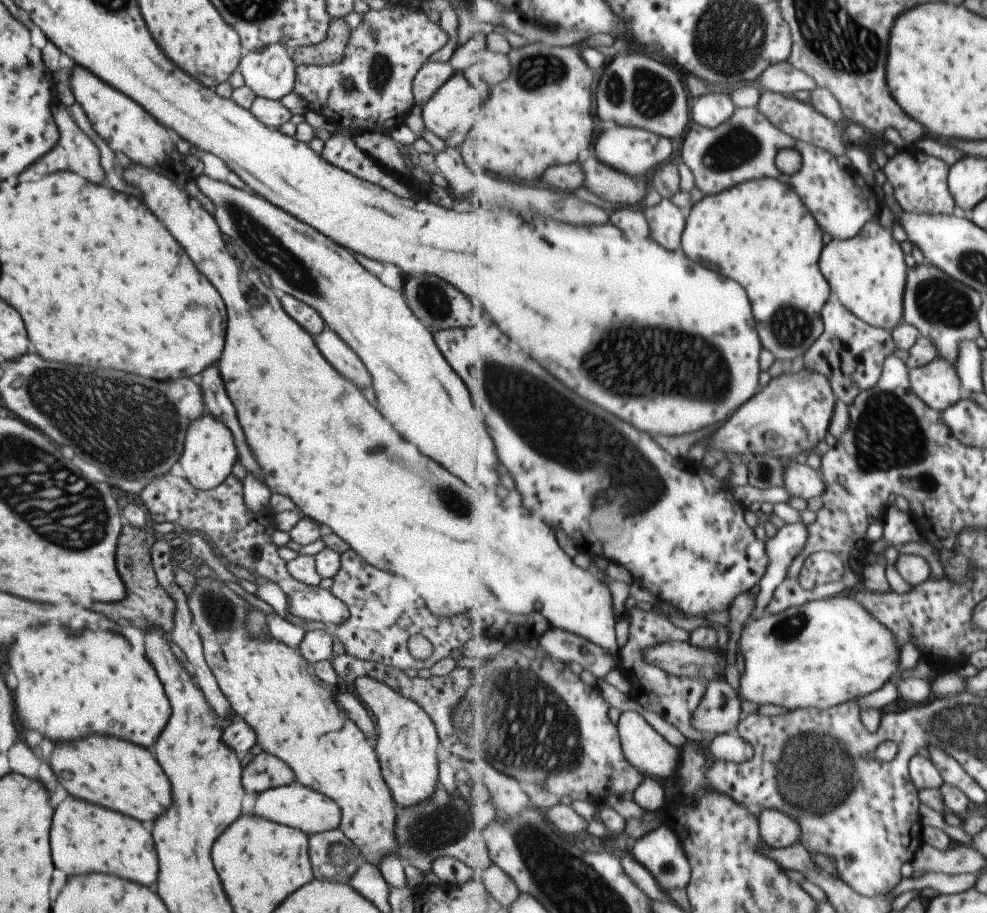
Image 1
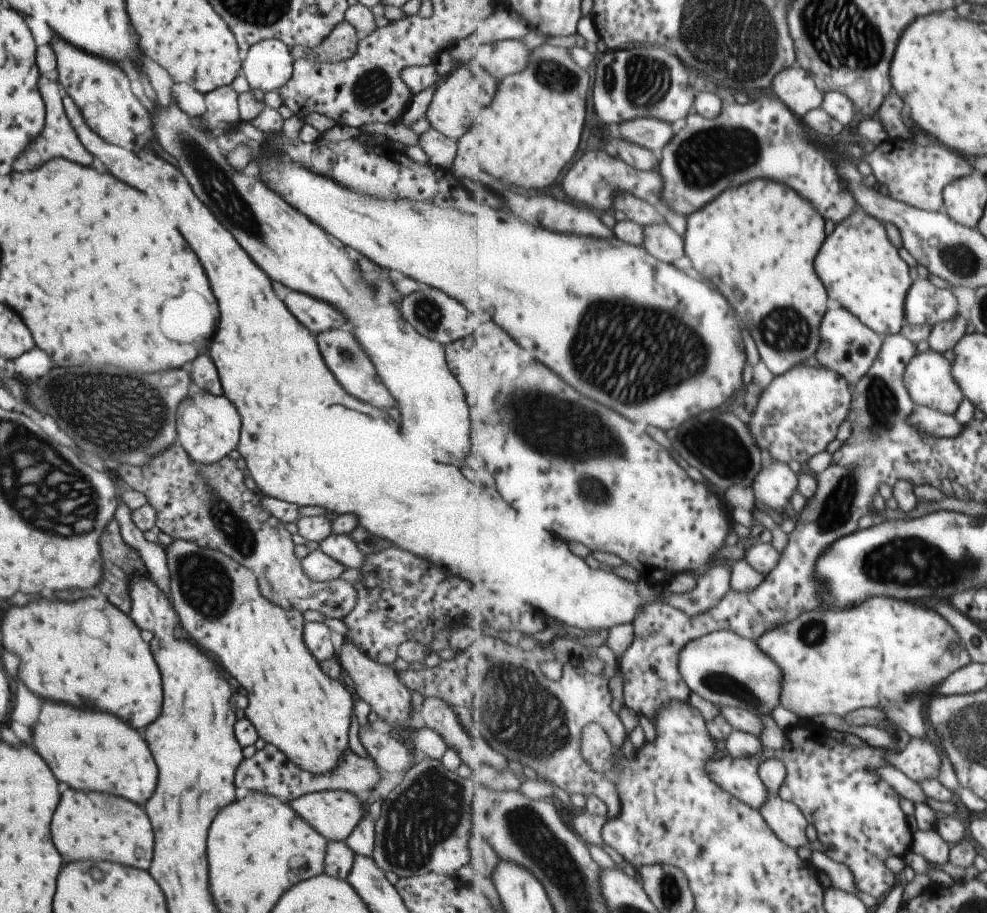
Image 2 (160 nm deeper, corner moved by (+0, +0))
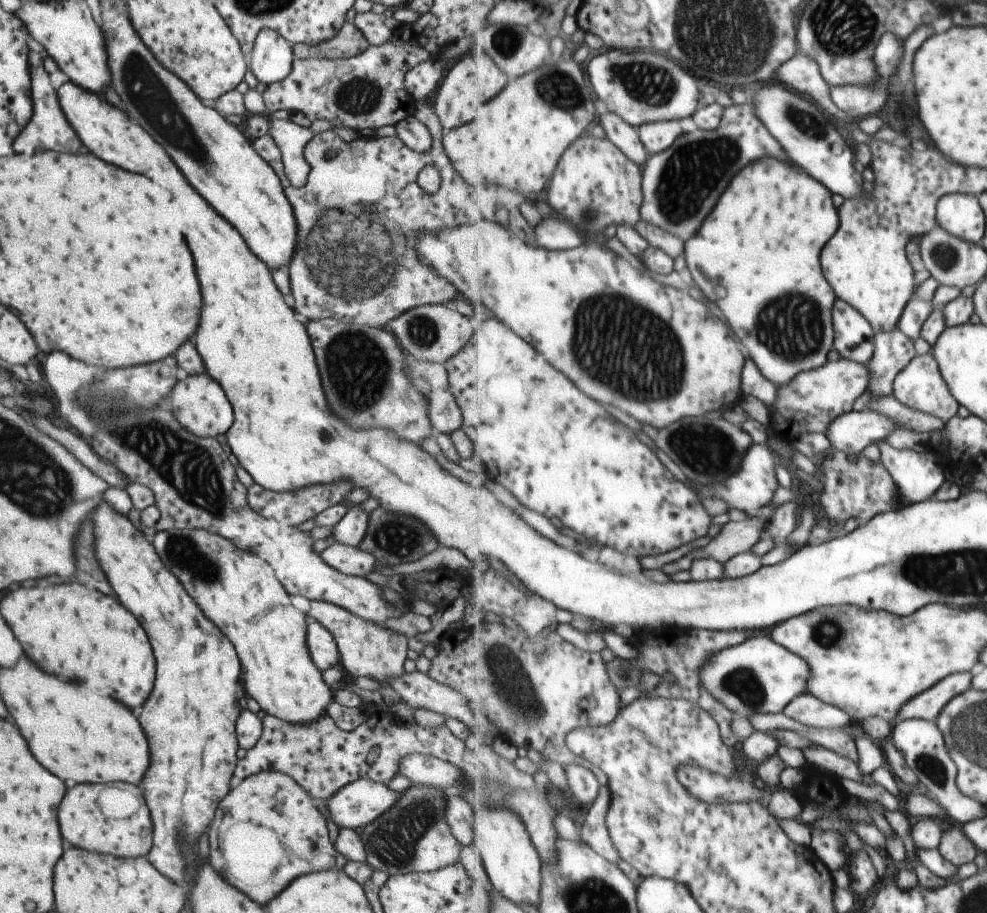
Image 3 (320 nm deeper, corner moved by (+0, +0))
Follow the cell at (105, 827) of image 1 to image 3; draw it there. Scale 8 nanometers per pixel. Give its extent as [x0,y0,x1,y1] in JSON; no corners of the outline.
[57,784,151,858]

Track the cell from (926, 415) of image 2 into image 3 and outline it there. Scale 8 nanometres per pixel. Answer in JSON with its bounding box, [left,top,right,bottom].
[827,409,901,454]

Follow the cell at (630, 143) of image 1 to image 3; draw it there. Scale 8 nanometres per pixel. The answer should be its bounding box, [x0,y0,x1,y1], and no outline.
[638,121,684,154]

